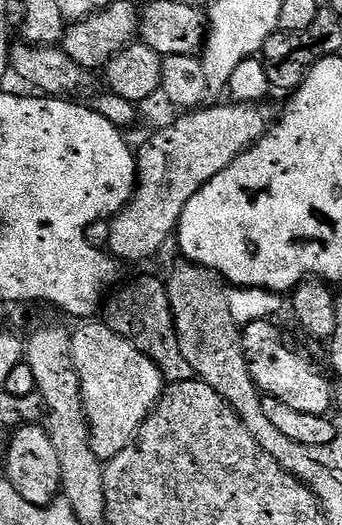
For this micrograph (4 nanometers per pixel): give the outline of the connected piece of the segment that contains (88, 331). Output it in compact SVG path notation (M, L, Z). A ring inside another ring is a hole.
M88 320L77 326L80 327L71 331L72 355L76 375L80 378L84 412L88 417L90 445L94 450L94 456L98 456L101 462L107 464L111 458L118 456L118 452L122 452L122 448L131 444L140 430L140 425L148 419L148 413L154 409L156 402L164 393L166 383L151 359L147 358L130 340L112 332L103 321Z

